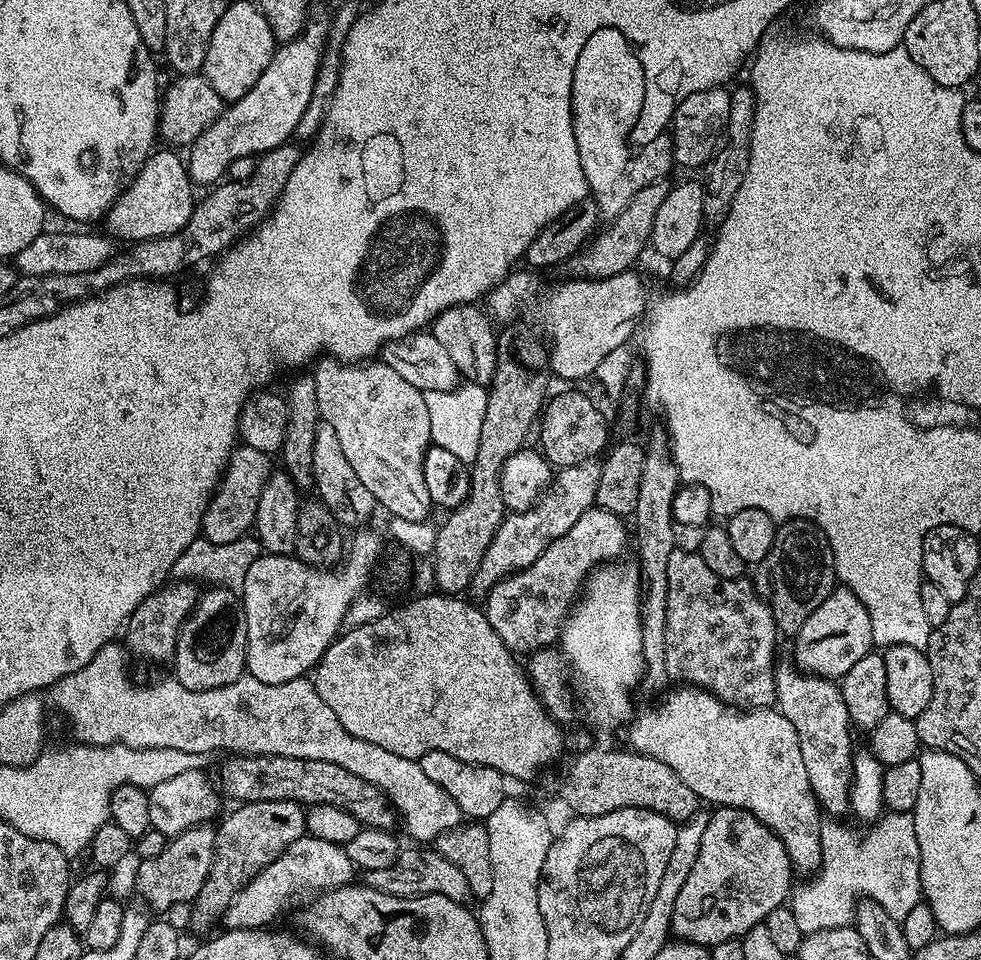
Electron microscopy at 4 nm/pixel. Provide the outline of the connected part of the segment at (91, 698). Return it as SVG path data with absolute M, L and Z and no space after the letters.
M113 642L102 646L82 670L56 681L50 689L56 708L68 719L77 741L86 744L124 744L128 748L166 748L203 754L229 748L232 754L289 756L325 760L366 782L378 786L402 817L402 828L416 842L435 842L438 834L462 822L458 802L426 778L426 770L410 758L398 758L382 746L354 738L334 718L334 710L318 698L311 679L301 678L267 684L242 675L214 690L190 690L175 678L153 684L135 684L128 677L129 653L125 645Z

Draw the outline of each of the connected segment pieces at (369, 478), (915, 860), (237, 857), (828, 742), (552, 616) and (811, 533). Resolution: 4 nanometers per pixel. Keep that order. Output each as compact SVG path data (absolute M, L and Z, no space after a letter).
M324 358L315 368L316 408L320 411L320 420L334 426L334 434L338 434L338 443L346 453L350 466L354 466L354 471L366 485L366 490L374 494L377 505L381 509L385 508L389 517L398 520L428 520L428 511L433 511L434 505L430 493L426 491L422 462L432 444L432 435L430 410L426 410L424 393L410 386L397 371L383 362L345 362Z
M888 812L875 821L863 838L853 864L833 824L830 820L821 821L820 867L815 876L802 885L799 883L791 893L790 907L798 928L808 935L818 930L849 927L861 898L878 902L892 918L904 920L923 899L921 851L911 813Z
M263 800L253 804L241 803L233 808L236 809L228 817L225 815L219 821L220 826L218 824L215 829L213 864L209 876L190 904L192 924L200 932L214 927L216 923L219 925L231 899L242 890L244 884L270 862L274 862L292 842L306 832L305 805L293 800Z
M784 662L776 665L776 702L775 707L794 726L794 734L798 734L798 746L802 749L802 763L806 765L806 778L810 778L810 790L816 796L816 802L829 817L837 818L849 811L848 795L852 789L852 732L854 725L846 710L846 702L840 693L839 683L825 680L823 676L809 676L800 671L795 663Z
M593 506L562 534L562 538L550 542L546 550L530 566L526 566L520 572L507 576L505 580L499 580L486 594L486 611L490 626L498 633L498 638L506 642L506 646L513 654L531 654L539 652L542 648L555 645L560 638L560 631L564 629L564 622L572 611L572 605L576 603L587 579L593 571L605 562L616 562L621 559L624 547L630 544L630 528L624 525L621 517L611 513L610 510Z
M813 520L783 521L776 529L770 554L755 565L754 572L756 593L770 606L770 614L781 633L795 634L802 630L802 622L826 602L838 584L832 547Z

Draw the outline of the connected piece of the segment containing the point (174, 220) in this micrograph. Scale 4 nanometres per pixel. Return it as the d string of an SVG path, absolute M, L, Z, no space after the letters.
M153 151L132 185L112 203L106 223L109 228L107 231L113 237L155 242L164 239L165 236L173 236L175 232L182 230L182 226L186 226L186 222L190 222L190 214L194 207L194 185L188 177L187 163L182 159L181 153L180 156L176 153L179 151L160 151Z

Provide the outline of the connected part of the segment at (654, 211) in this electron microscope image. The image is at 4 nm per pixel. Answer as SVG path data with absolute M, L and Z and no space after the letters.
M650 182L650 186L638 190L638 194L634 194L634 198L630 198L630 202L626 202L623 210L610 220L607 225L609 228L606 229L607 227L605 227L595 237L595 240L587 245L586 251L579 255L580 268L584 271L581 273L585 277L593 280L610 278L614 274L629 271L635 265L632 263L643 254L644 248L646 252L649 247L652 231L654 230L654 218L658 215L658 206L662 206L668 189L669 185L667 183Z

